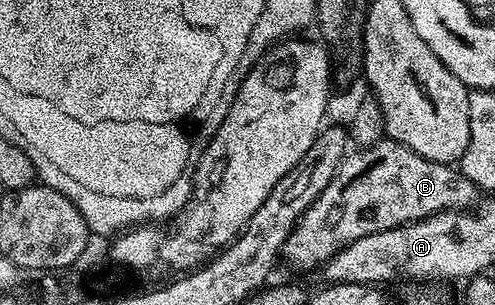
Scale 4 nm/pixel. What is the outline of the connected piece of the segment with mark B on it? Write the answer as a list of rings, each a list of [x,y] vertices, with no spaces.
[[[383,137],[371,147],[360,147],[342,156],[342,164],[336,169],[332,181],[316,197],[310,208],[302,214],[300,221],[292,229],[288,241],[282,246],[281,258],[290,267],[298,271],[310,271],[321,268],[336,253],[340,253],[352,241],[396,229],[405,223],[414,223],[418,219],[427,219],[441,211],[465,211],[479,202],[478,186],[457,167],[448,163],[437,163],[420,157],[412,149],[397,143],[395,139]]]

